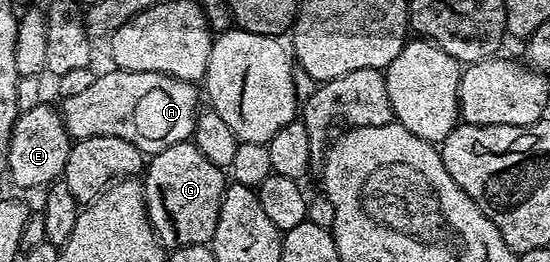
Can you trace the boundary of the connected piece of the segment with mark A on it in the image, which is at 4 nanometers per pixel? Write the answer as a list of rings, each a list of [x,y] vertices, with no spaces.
[[[113,68],[112,73],[100,73],[79,95],[63,98],[62,112],[64,125],[74,139],[93,137],[94,135],[114,135],[134,143],[141,153],[155,155],[174,143],[189,140],[196,125],[196,114],[199,110],[199,88],[190,81],[182,81],[174,76],[166,76],[158,71],[126,71]]]

